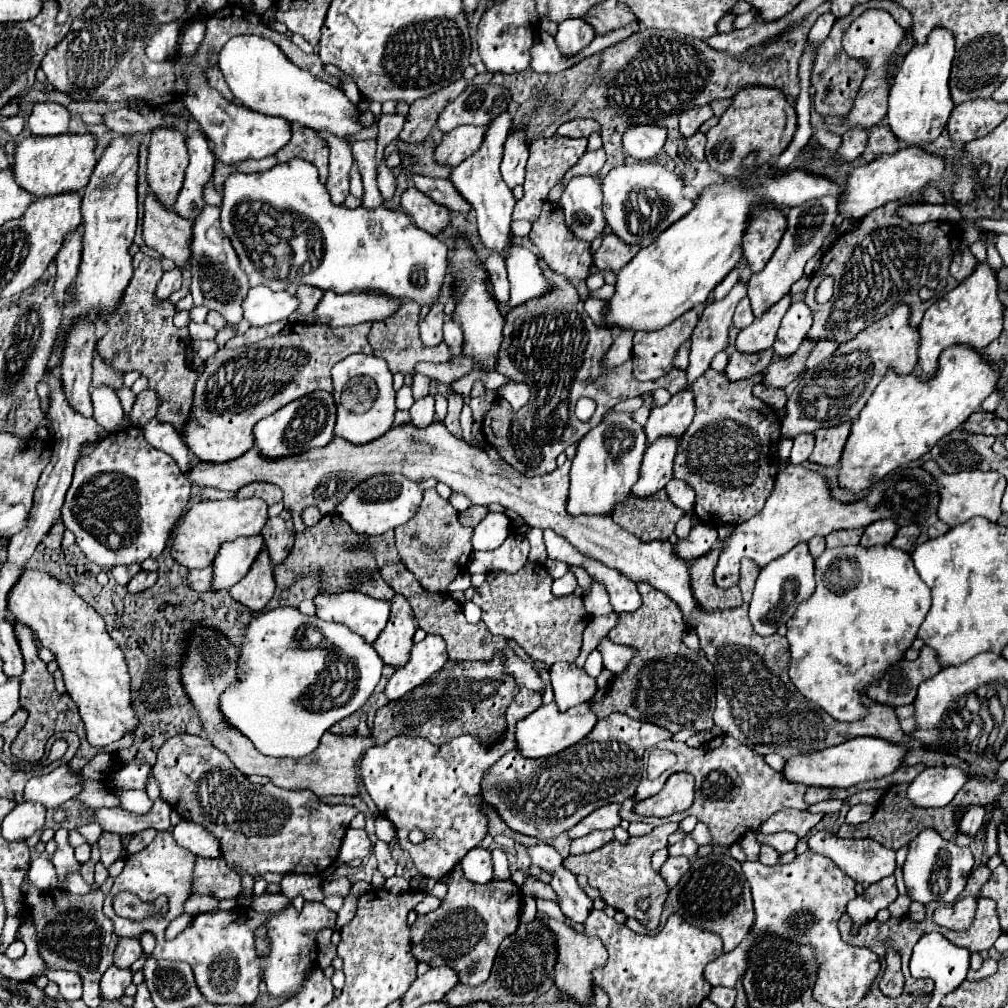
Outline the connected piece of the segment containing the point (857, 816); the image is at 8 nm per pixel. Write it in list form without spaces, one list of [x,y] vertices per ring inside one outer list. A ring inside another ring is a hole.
[[[855,805],[849,809],[845,821],[847,823],[861,823],[861,821],[867,821],[875,811],[875,805]]]

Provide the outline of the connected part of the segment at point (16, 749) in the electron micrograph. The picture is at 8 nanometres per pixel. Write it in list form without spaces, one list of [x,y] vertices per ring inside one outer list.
[[[11,619],[11,623],[13,623],[13,629],[15,629],[15,637],[19,641],[21,653],[25,657],[25,673],[23,673],[23,679],[21,679],[21,707],[29,711],[29,719],[27,719],[25,727],[19,731],[17,739],[13,741],[11,753],[21,761],[39,763],[39,759],[43,755],[43,749],[45,749],[45,743],[51,735],[55,735],[59,731],[73,731],[73,733],[79,735],[81,747],[79,747],[79,751],[75,753],[75,757],[71,761],[71,769],[81,771],[99,749],[95,749],[93,745],[87,743],[85,727],[83,727],[83,721],[79,717],[79,711],[77,711],[77,705],[73,703],[73,699],[69,695],[59,695],[55,691],[53,675],[47,671],[47,665],[37,655],[37,645],[35,645],[35,639],[33,639],[33,631],[27,625],[23,625],[15,619]]]

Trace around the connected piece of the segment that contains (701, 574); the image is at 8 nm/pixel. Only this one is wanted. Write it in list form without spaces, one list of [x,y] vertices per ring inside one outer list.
[[[721,549],[711,551],[699,561],[693,561],[689,567],[691,573],[691,591],[695,597],[695,603],[703,611],[715,611],[715,609],[729,609],[741,605],[741,591],[737,587],[731,589],[719,589],[713,581],[713,569],[717,565]]]

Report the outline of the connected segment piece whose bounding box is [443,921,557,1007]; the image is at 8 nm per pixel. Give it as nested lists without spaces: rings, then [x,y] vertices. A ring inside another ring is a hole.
[[[533,921],[529,925],[519,925],[515,935],[507,937],[499,953],[495,957],[495,965],[491,969],[491,977],[479,985],[479,987],[467,987],[467,985],[455,985],[447,997],[443,999],[449,1007],[461,1007],[461,1005],[471,1005],[477,1001],[485,1001],[493,1007],[507,1007],[507,1005],[527,1005],[533,1003],[537,997],[547,993],[553,983],[553,969],[555,969],[555,959],[557,959],[557,949],[555,949],[555,937],[539,923]],[[551,977],[551,981],[547,981]]]

